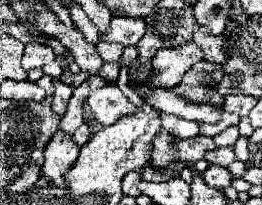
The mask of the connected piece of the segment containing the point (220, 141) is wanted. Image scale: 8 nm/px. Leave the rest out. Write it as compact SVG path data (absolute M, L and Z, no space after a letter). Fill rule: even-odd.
M228 128L220 136L214 136L214 142L216 142L216 146L234 146L238 138L240 138L238 128Z

